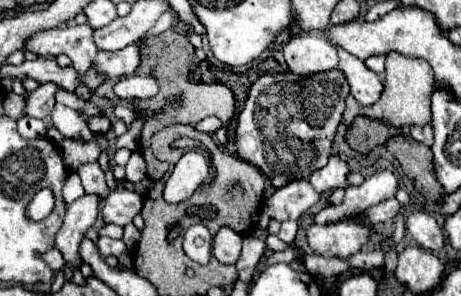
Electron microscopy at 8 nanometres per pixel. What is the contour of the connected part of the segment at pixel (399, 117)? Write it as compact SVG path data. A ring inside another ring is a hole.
M388 53L386 55L386 77L384 77L384 91L382 91L382 99L378 99L378 103L370 105L370 107L362 107L352 95L346 97L346 111L344 111L344 121L346 125L352 123L352 119L356 115L366 115L372 119L382 119L394 127L402 127L402 125L424 125L432 119L430 113L430 97L434 91L434 73L430 63L426 63L426 59L412 59L400 53Z

